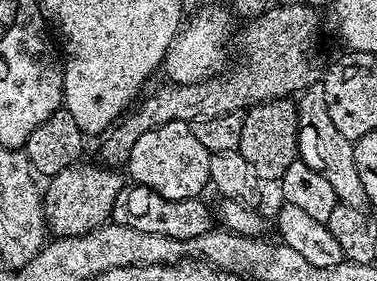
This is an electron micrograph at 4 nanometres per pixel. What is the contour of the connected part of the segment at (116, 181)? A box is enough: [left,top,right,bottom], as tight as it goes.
[43,164,126,237]

